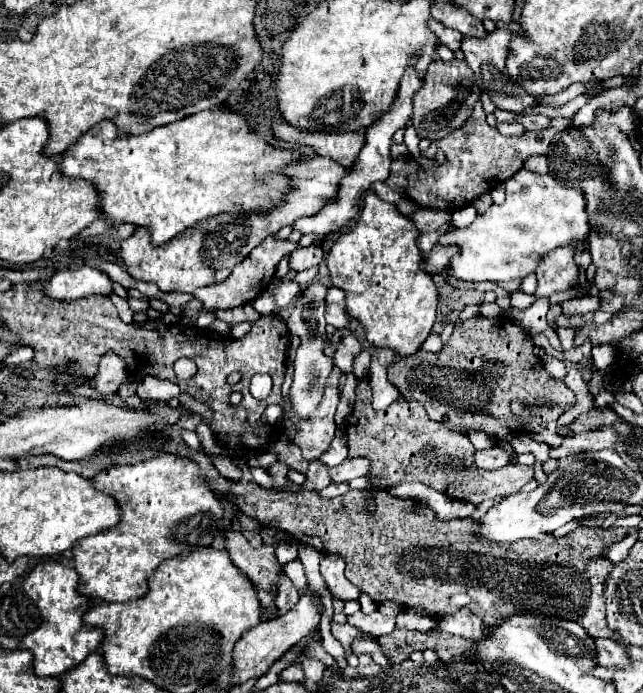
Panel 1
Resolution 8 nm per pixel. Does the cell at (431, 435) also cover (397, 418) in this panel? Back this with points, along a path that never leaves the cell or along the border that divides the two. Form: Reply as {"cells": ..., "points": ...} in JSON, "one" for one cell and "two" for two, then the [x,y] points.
{"cells":"one","points":[[415,421]]}

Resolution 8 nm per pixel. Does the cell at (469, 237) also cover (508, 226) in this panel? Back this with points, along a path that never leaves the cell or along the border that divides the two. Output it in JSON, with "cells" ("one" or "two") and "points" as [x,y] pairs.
{"cells":"one","points":[[488,235]]}

